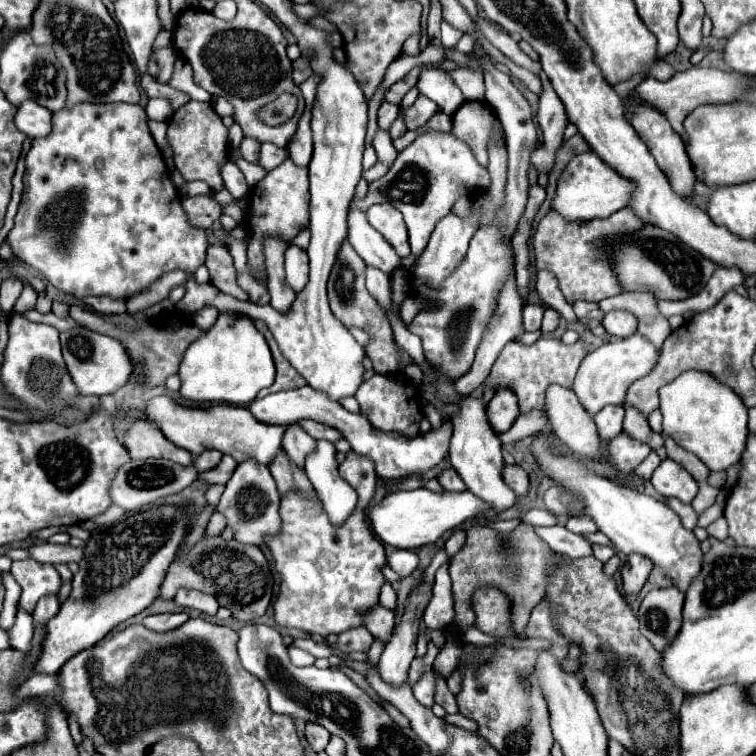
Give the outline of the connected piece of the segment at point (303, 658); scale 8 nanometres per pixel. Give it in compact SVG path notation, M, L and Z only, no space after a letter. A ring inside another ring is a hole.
M290 647L290 659L292 663L296 663L298 667L308 667L308 665L314 665L314 657L308 653L308 651L302 651L302 649L296 649L296 647Z

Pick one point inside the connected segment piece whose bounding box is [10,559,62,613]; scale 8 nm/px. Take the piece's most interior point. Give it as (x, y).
(36, 579)

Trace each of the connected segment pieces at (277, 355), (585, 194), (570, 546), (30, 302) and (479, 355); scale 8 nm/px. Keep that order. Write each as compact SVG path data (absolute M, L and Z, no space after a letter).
M256 321L256 327L264 333L268 345L270 345L270 351L272 351L272 357L274 357L274 365L276 365L276 381L268 387L268 389L262 389L258 393L258 397L266 397L268 393L276 393L276 391L288 391L288 389L298 389L298 387L304 387L306 381L300 373L296 373L296 369L292 369L292 365L288 363L288 359L284 359L284 355L280 353L280 347L274 339L274 335L270 333L268 325L264 321Z
M592 151L574 155L558 177L556 195L550 203L550 211L562 215L566 221L588 221L596 217L610 217L628 205L632 193L632 181L620 177L614 169L606 167Z
M554 525L554 527L536 527L536 533L550 545L552 551L556 553L564 553L570 559L580 559L580 557L590 557L592 555L592 547L590 543L576 535L570 533L566 527L562 525Z
M24 285L24 291L22 291L22 295L18 297L18 301L16 301L16 305L14 305L14 311L16 313L22 313L22 311L28 311L28 309L34 309L34 305L36 305L36 291L32 289L32 285Z
M510 271L508 277L506 277L506 281L504 281L504 285L502 285L502 289L500 289L500 293L498 293L496 309L492 311L492 315L490 315L490 319L486 323L486 329L484 329L484 335L482 335L482 343L480 343L480 347L476 351L476 359L474 359L470 371L466 375L462 375L460 379L456 379L456 383L454 383L458 395L460 393L472 393L476 387L480 387L486 381L486 377L490 375L490 369L492 369L498 353L502 351L502 347L508 341L514 341L514 337L524 331L524 327L522 327L522 313L520 311L522 311L522 297L518 293L516 275Z

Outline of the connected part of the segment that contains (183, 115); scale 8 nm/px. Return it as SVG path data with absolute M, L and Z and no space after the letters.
M188 101L182 105L174 115L172 121L168 121L168 143L174 151L174 163L180 175L186 181L202 179L212 189L222 189L222 177L220 177L220 163L228 159L228 141L226 141L228 129L222 125L218 113L210 103L196 103Z

